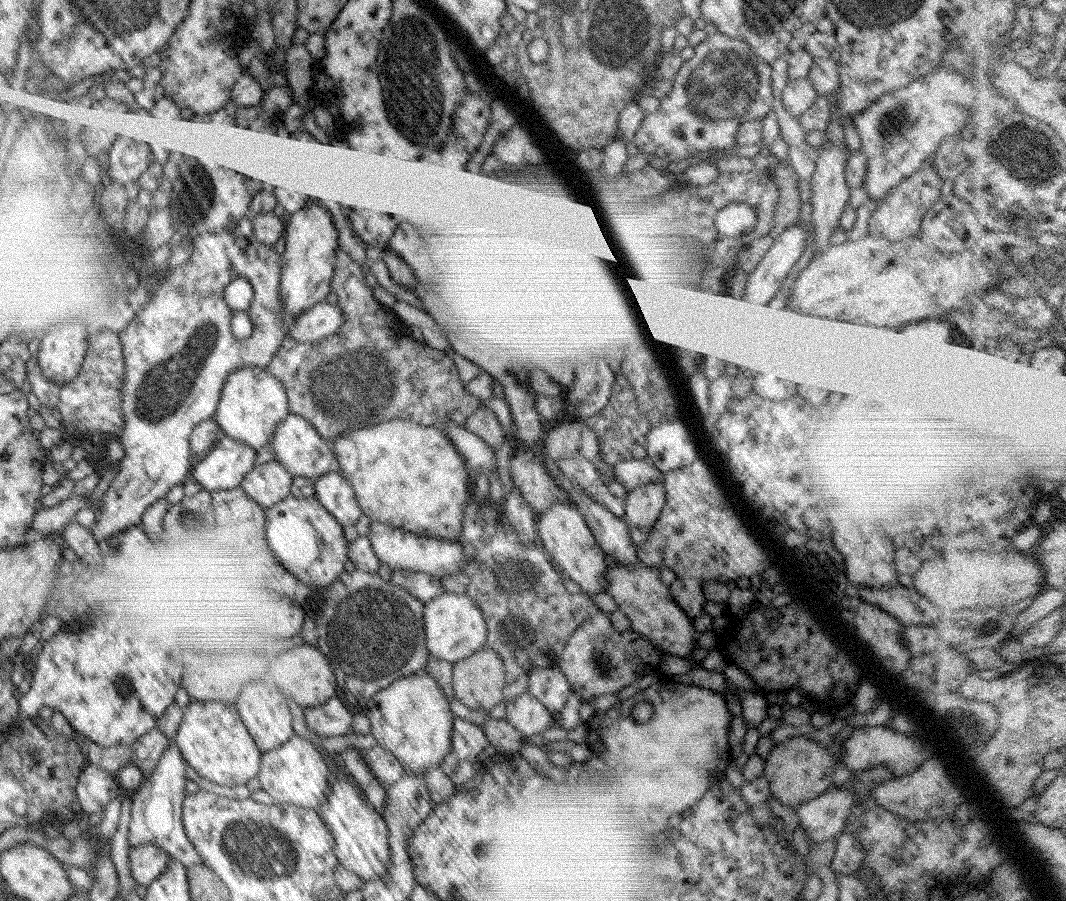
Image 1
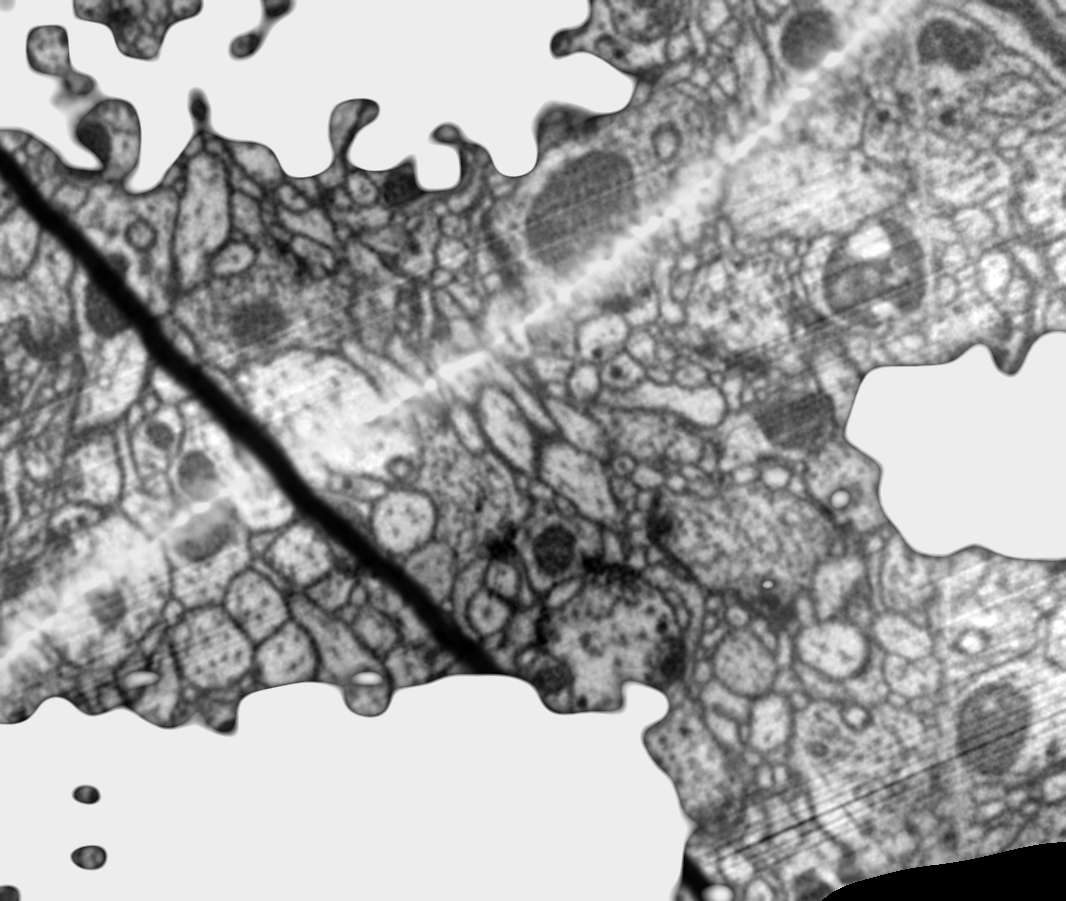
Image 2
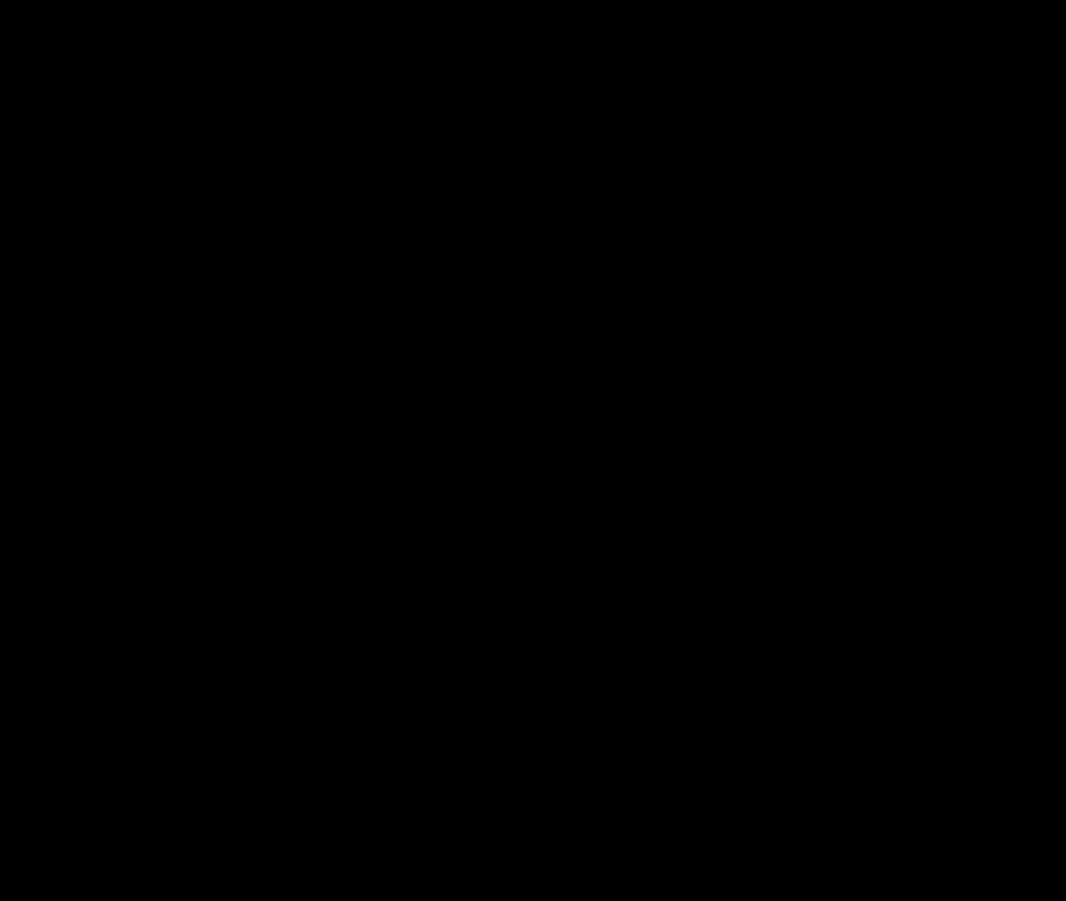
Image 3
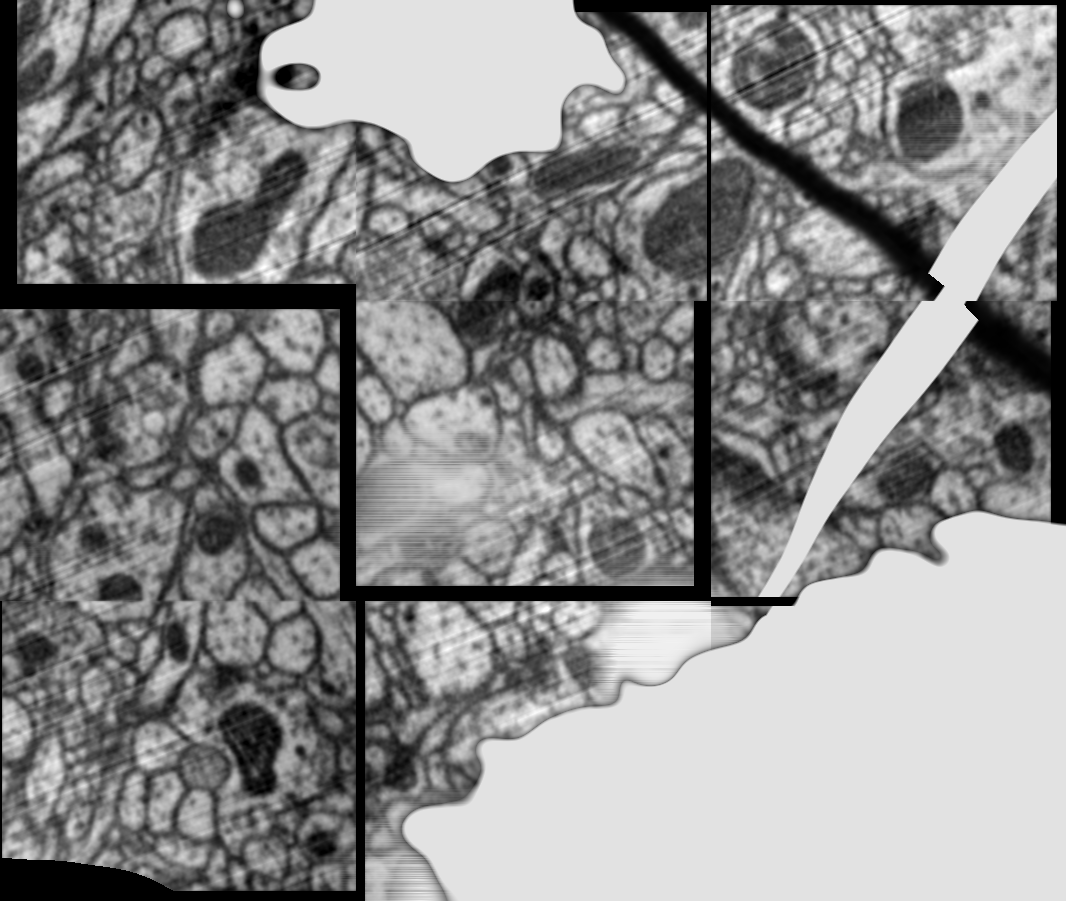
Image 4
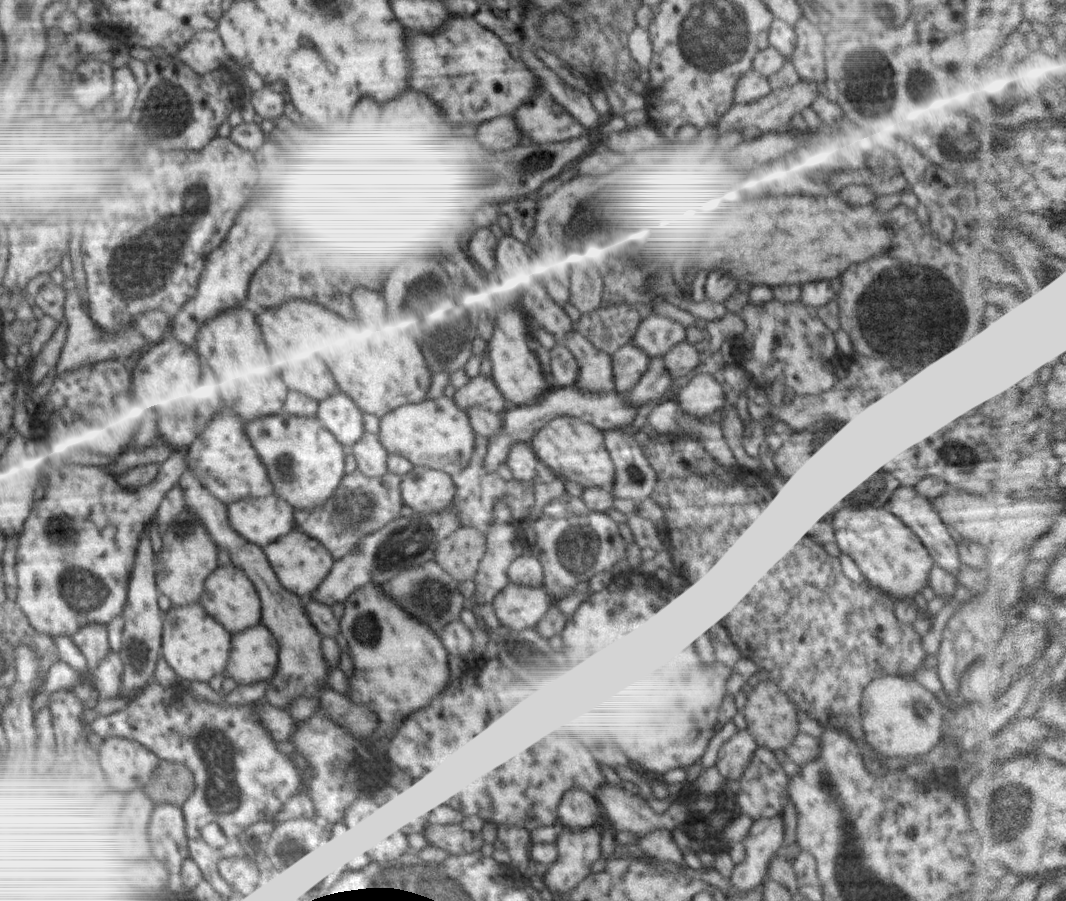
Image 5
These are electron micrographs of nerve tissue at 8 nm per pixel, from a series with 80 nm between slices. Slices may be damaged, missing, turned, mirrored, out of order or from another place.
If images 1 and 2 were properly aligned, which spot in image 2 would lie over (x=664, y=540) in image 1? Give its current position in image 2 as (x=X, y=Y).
(x=605, y=433)

